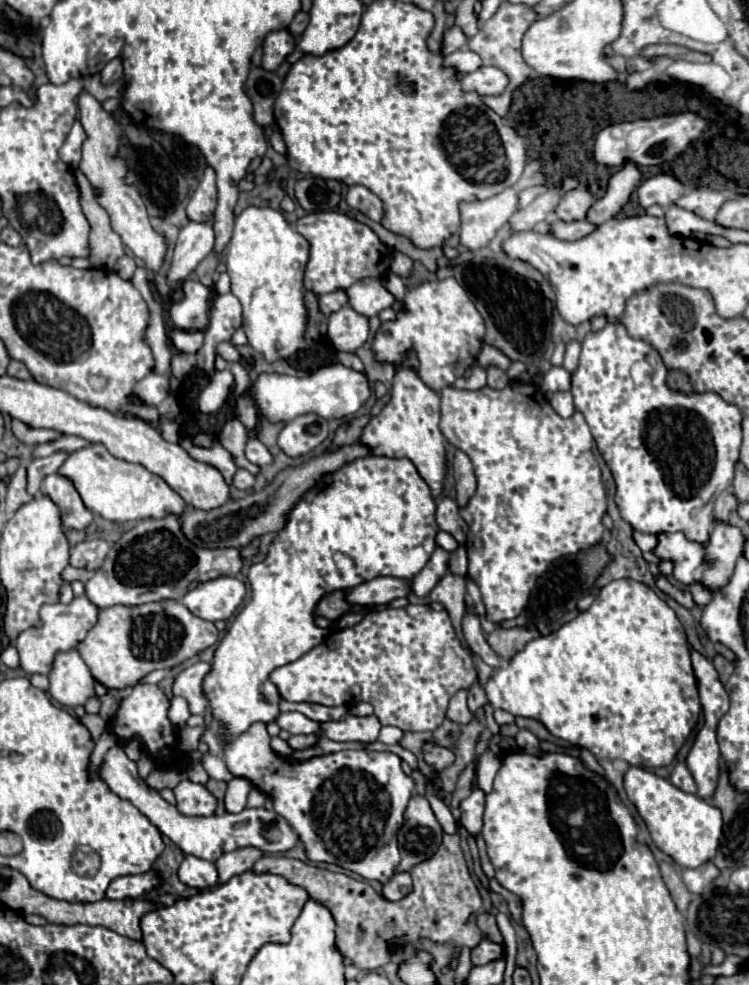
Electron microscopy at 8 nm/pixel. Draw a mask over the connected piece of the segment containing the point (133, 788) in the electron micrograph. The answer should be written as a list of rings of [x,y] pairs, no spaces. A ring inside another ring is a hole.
[[[114,745],[102,761],[102,779],[108,783],[108,787],[120,795],[122,799],[128,799],[134,803],[158,829],[162,835],[170,837],[186,855],[194,855],[206,861],[216,861],[222,853],[234,851],[236,847],[256,847],[264,853],[284,853],[300,843],[294,829],[276,813],[266,809],[244,809],[242,813],[224,813],[224,815],[210,815],[210,817],[186,817],[180,815],[178,809],[170,803],[166,803],[158,791],[150,789],[144,779],[140,779],[136,771],[136,763],[126,757],[124,749],[120,745]],[[276,829],[276,831],[272,831]],[[278,833],[278,835],[276,835]]]

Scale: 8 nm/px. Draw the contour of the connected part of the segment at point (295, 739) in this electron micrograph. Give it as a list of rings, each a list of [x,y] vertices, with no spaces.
[[[292,735],[288,739],[288,743],[294,749],[306,749],[306,747],[312,747],[316,743],[316,737],[310,737],[310,735]]]

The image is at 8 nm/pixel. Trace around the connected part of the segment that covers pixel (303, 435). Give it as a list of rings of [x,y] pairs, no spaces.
[[[306,413],[288,421],[280,435],[278,445],[290,457],[300,457],[310,453],[328,437],[328,421],[318,417],[316,413]]]

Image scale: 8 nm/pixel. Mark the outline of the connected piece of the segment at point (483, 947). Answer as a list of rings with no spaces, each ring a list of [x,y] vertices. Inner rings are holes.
[[[482,939],[472,951],[470,951],[470,959],[472,959],[472,965],[474,967],[480,967],[480,965],[486,965],[490,961],[498,961],[506,955],[506,947],[504,945],[498,945],[494,941],[488,941],[488,939]]]

